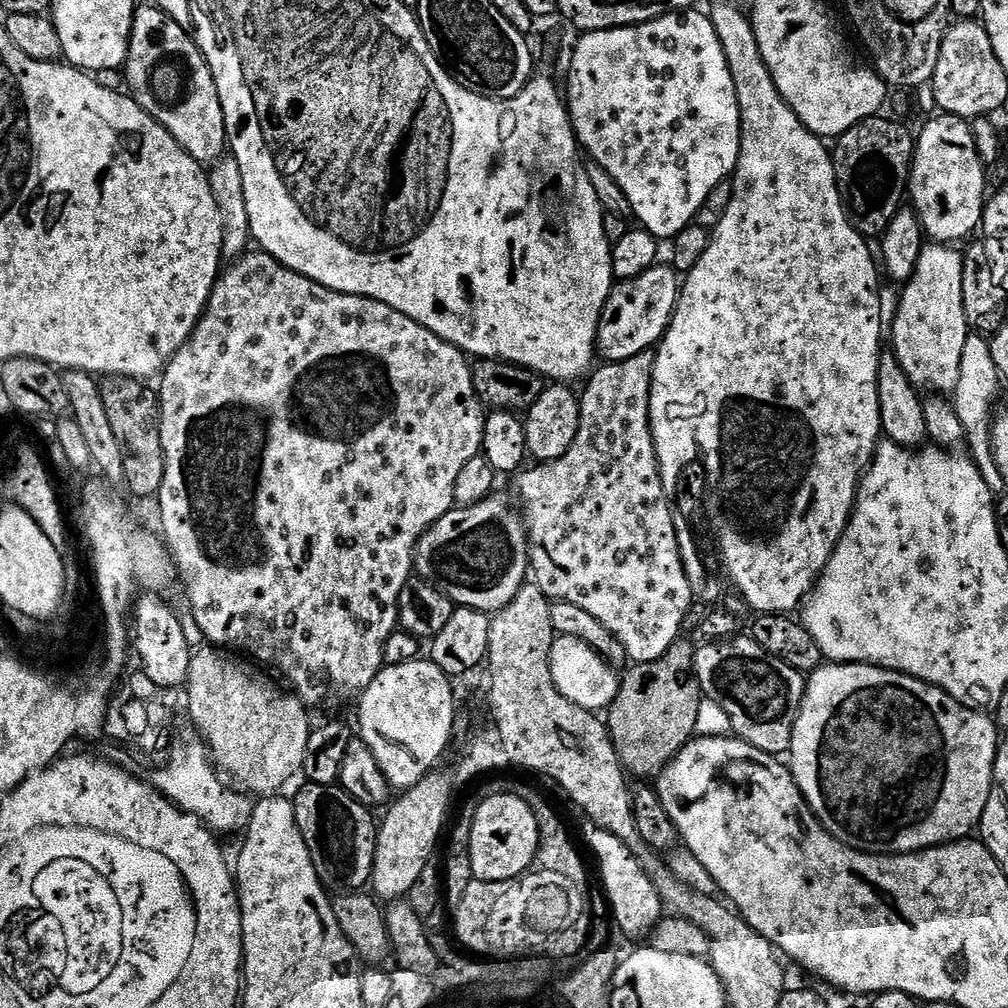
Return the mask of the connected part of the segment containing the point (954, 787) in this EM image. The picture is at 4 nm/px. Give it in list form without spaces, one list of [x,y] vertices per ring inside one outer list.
[[[824,662],[813,672],[811,691],[808,692],[804,717],[796,731],[796,768],[792,775],[796,777],[796,785],[804,796],[804,802],[812,809],[820,825],[833,836],[842,840],[858,852],[873,854],[907,854],[923,852],[925,848],[934,848],[942,844],[950,844],[965,839],[968,832],[979,825],[986,806],[992,799],[992,775],[996,764],[996,724],[991,715],[983,711],[968,708],[959,704],[949,692],[935,688],[925,680],[919,680],[905,672],[892,672],[889,668],[879,668],[876,664],[842,664]]]

